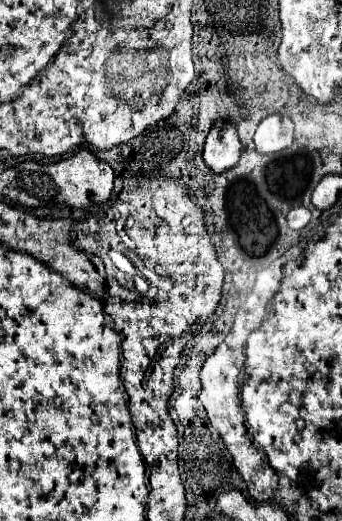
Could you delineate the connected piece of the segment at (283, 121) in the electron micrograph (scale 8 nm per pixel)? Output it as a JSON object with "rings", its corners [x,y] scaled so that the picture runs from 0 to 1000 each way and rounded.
{"rings":[[[842,215],[842,223],[836,219],[778,223],[754,238],[754,250],[743,250],[743,261],[737,261],[743,284],[725,284],[725,288],[749,288],[754,296],[807,296],[807,292],[825,292],[825,288],[848,284],[860,276],[860,253],[865,253],[865,234],[854,234],[848,223],[854,223],[854,215]]]}

